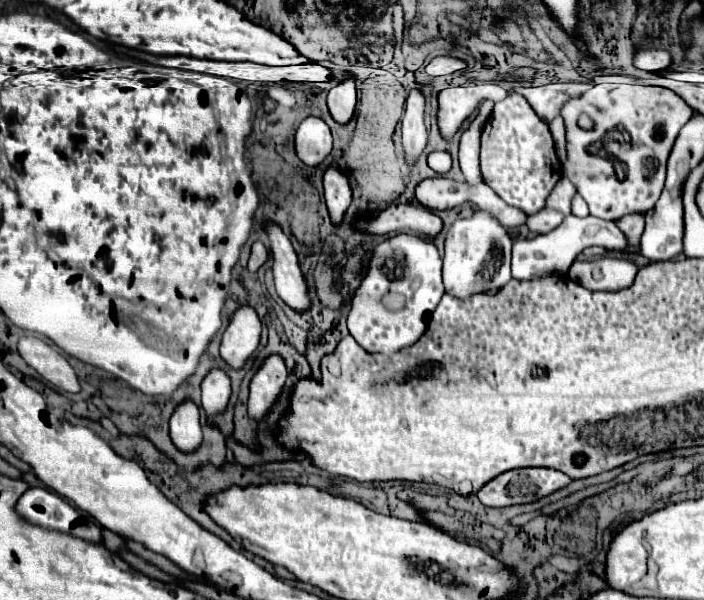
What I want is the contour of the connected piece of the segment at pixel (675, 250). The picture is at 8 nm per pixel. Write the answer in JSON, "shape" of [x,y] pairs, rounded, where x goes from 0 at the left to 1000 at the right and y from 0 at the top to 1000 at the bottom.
{"shape":[[[949,285],[943,318],[932,345],[918,355],[918,382],[912,388],[909,422],[929,435],[949,435],[969,422],[969,392],[972,392],[972,348],[969,348],[969,308],[977,295],[977,285]]]}

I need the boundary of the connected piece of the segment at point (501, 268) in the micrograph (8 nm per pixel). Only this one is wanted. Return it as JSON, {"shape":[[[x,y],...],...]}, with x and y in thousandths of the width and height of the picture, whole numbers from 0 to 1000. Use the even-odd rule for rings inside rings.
{"shape":[[[673,348],[670,362],[651,365],[642,372],[631,402],[631,478],[636,492],[648,498],[665,498],[676,488],[707,485],[724,468],[722,442],[707,442],[710,435],[716,435],[710,428],[724,428],[724,425],[722,422],[716,425],[713,418],[702,418],[702,415],[719,415],[713,408],[702,412],[702,402],[727,402],[727,398],[722,385],[710,375],[710,368],[688,348]]]}

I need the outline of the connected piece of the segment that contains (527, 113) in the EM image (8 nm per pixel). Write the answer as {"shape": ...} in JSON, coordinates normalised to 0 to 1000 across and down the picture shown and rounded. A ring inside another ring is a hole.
{"shape":[[[722,158],[702,175],[685,218],[682,282],[688,305],[699,312],[719,342],[733,345],[747,358],[759,358],[773,345],[776,328],[795,298],[795,268],[778,208],[759,188],[759,182],[753,182],[744,162]]]}

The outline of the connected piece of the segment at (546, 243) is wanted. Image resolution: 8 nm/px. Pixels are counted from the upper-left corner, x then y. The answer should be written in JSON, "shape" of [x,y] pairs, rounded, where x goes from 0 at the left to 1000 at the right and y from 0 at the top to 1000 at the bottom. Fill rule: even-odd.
{"shape":[[[807,358],[795,378],[790,378],[778,392],[764,392],[759,398],[747,402],[733,402],[727,415],[727,462],[736,468],[747,465],[764,465],[764,462],[778,462],[778,458],[804,458],[813,435],[818,432],[821,422],[827,422],[830,412],[849,408],[864,418],[884,418],[889,412],[886,390],[869,368],[855,368],[847,362],[832,362],[821,365],[815,358]]]}

